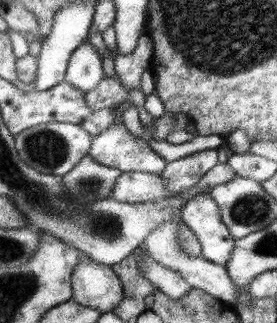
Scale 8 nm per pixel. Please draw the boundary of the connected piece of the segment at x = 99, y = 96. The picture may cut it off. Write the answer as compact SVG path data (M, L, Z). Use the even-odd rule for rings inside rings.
M115 74L113 78L103 76L101 81L83 96L83 101L89 105L91 111L95 111L95 109L107 109L113 106L113 104L122 104L123 102L127 102L127 100L137 107L139 122L142 125L149 127L149 123L155 121L155 118L143 108L145 97L143 97L143 92L139 90L139 86L127 91L127 89L121 85L117 74Z

